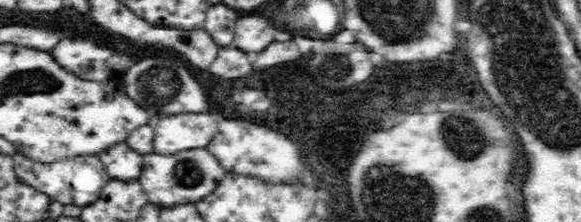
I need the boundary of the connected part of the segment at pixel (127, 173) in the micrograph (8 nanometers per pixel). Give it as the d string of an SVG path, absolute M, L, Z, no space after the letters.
M127 142L116 143L99 155L104 169L112 179L139 180L142 173L143 155L134 151Z

